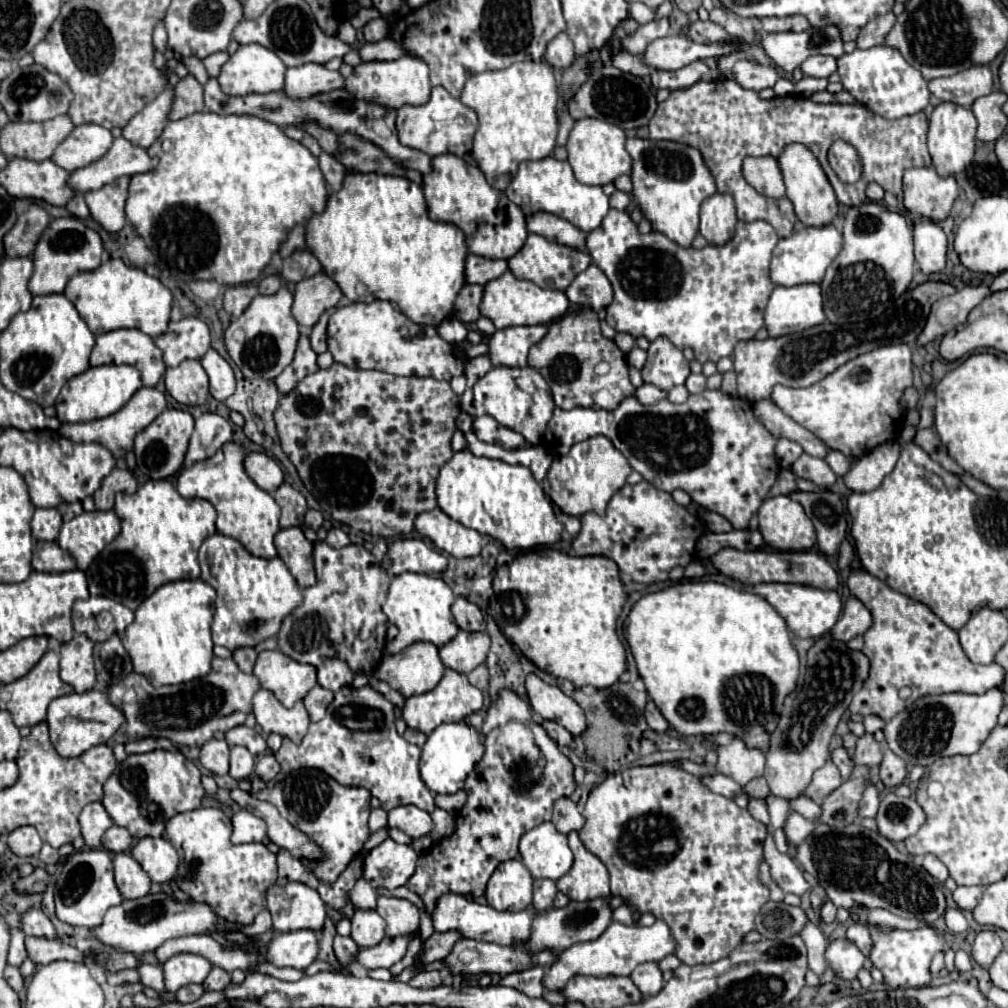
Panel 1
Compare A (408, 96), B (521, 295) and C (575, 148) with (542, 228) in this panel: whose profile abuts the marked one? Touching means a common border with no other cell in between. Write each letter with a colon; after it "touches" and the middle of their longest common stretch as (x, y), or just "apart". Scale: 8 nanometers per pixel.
A: apart
B: apart
C: apart

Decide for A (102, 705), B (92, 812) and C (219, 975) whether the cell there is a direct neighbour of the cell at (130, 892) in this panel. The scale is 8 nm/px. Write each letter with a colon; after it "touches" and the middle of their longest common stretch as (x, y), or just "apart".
A: apart
B: apart
C: apart

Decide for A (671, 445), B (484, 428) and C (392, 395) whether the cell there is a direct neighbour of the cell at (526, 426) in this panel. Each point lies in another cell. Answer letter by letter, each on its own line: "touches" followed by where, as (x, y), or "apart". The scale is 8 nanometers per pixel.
A: touches (546, 425)
B: touches (503, 425)
C: touches (459, 403)

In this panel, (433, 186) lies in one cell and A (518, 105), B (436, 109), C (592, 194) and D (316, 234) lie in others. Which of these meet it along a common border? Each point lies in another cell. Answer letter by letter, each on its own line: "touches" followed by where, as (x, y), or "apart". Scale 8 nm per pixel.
A: touches (486, 180)
B: touches (449, 153)
C: touches (514, 203)
D: touches (444, 221)

